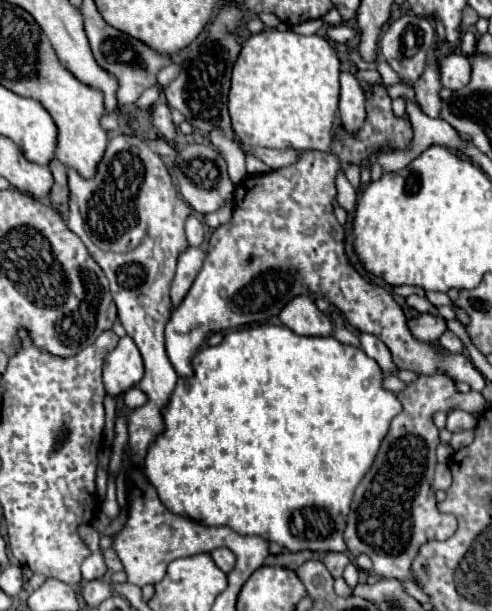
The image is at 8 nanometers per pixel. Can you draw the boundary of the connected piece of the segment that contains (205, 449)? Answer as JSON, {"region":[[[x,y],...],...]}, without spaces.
{"region":[[[258,325],[248,329],[230,331],[224,335],[222,343],[216,347],[200,349],[192,359],[194,375],[184,379],[180,377],[170,401],[162,407],[164,431],[156,435],[150,443],[146,459],[144,459],[144,473],[148,481],[160,495],[160,501],[176,515],[190,517],[202,525],[226,525],[240,535],[260,535],[268,541],[282,545],[288,551],[346,551],[346,543],[342,537],[346,515],[350,511],[350,501],[354,495],[356,485],[362,481],[374,457],[380,449],[384,435],[388,433],[390,421],[402,411],[400,401],[394,393],[382,389],[382,371],[374,359],[370,359],[362,349],[342,345],[332,335],[330,337],[300,337],[284,325]]]}

